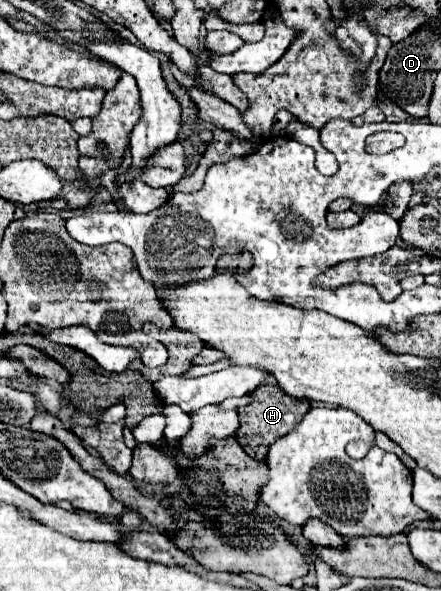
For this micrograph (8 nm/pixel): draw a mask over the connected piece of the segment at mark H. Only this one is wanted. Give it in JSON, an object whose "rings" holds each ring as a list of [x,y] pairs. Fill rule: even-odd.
{"rings":[[[261,384],[255,390],[253,398],[255,398],[253,404],[239,408],[239,422],[241,424],[235,432],[235,438],[249,456],[253,456],[255,460],[265,460],[267,452],[269,452],[269,446],[277,438],[291,432],[291,428],[295,428],[295,424],[299,424],[299,420],[311,410],[311,406],[309,406],[307,400],[291,398],[279,386],[271,386],[271,384]]]}

